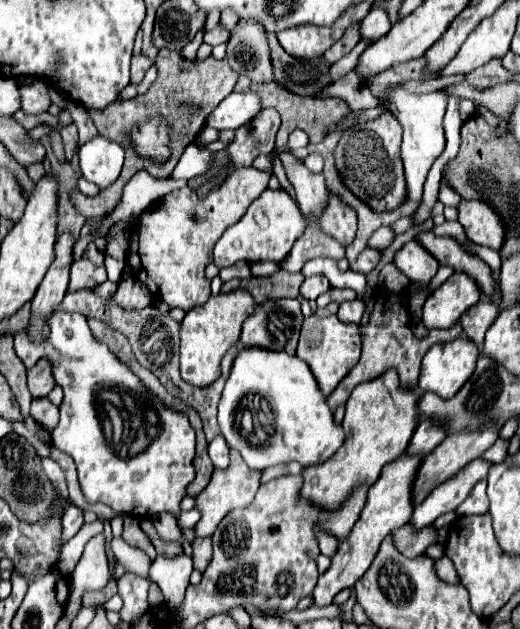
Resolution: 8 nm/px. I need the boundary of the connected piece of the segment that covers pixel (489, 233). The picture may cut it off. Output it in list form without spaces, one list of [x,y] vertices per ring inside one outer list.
[[[462,200],[458,212],[458,222],[466,228],[470,240],[500,250],[504,242],[504,224],[486,204],[478,200]]]

